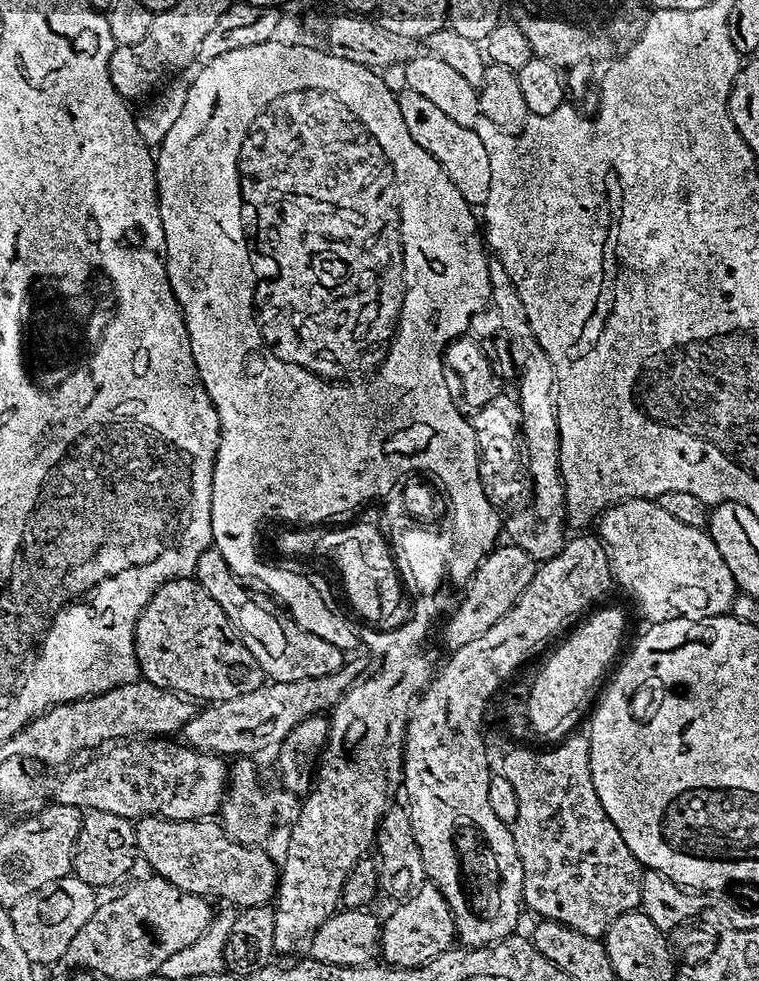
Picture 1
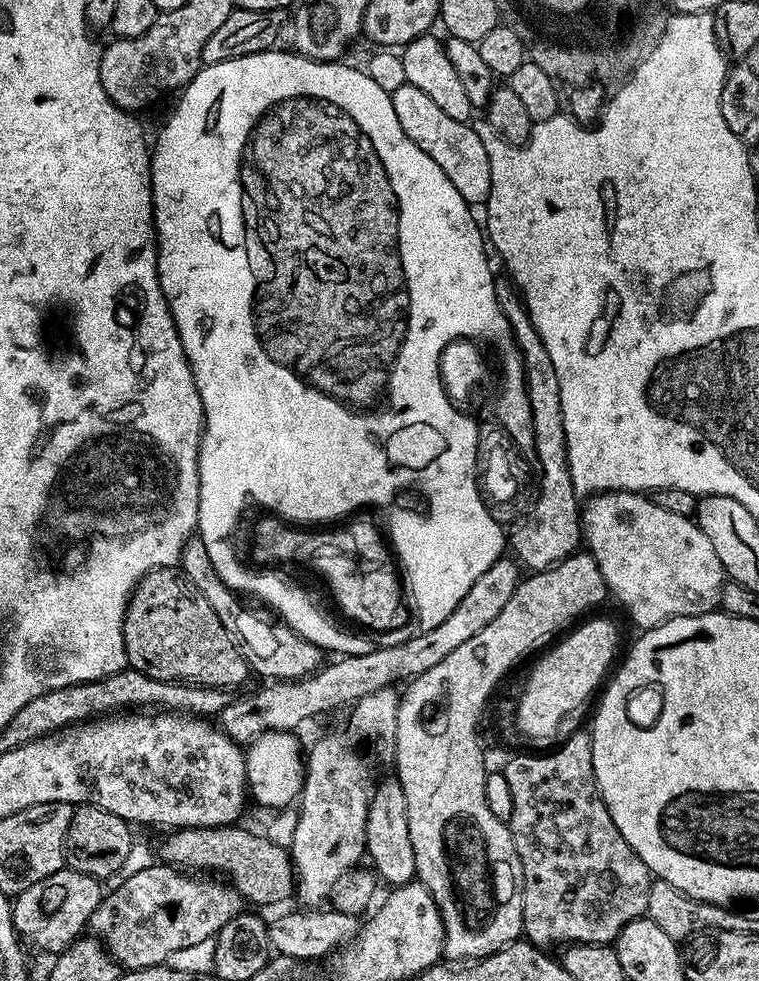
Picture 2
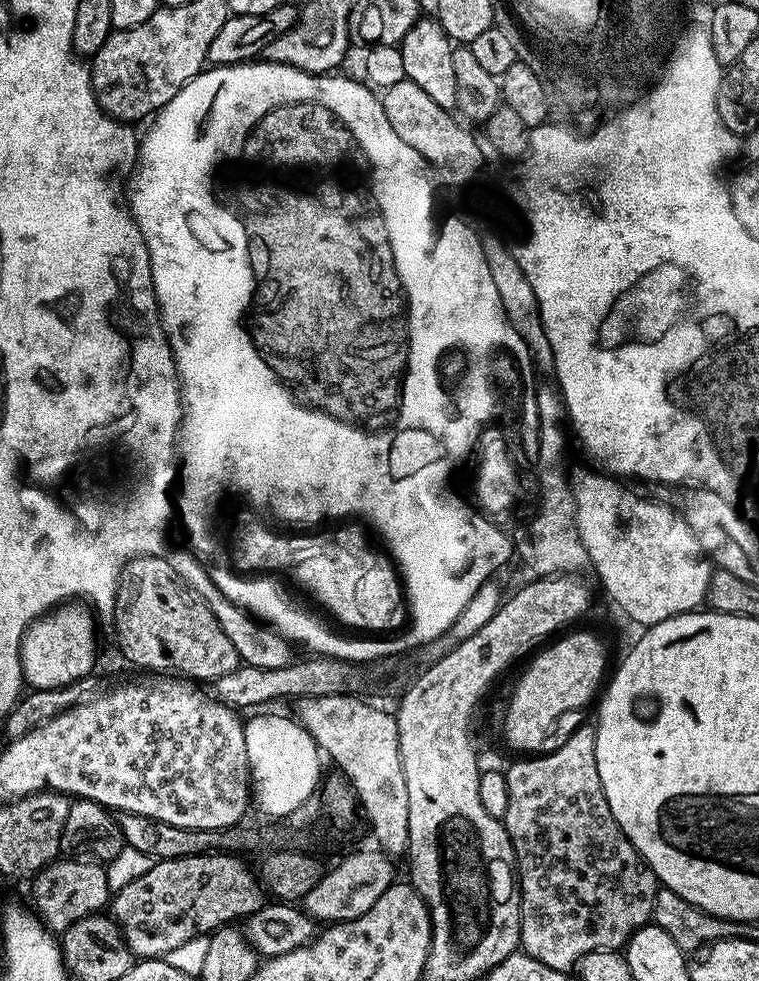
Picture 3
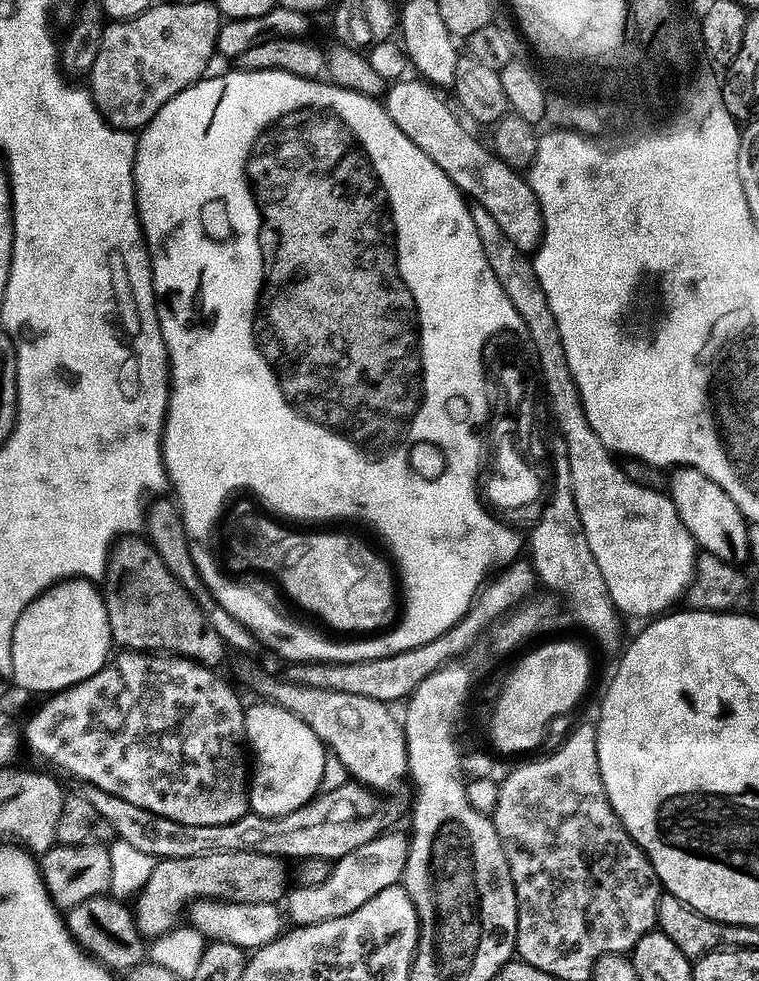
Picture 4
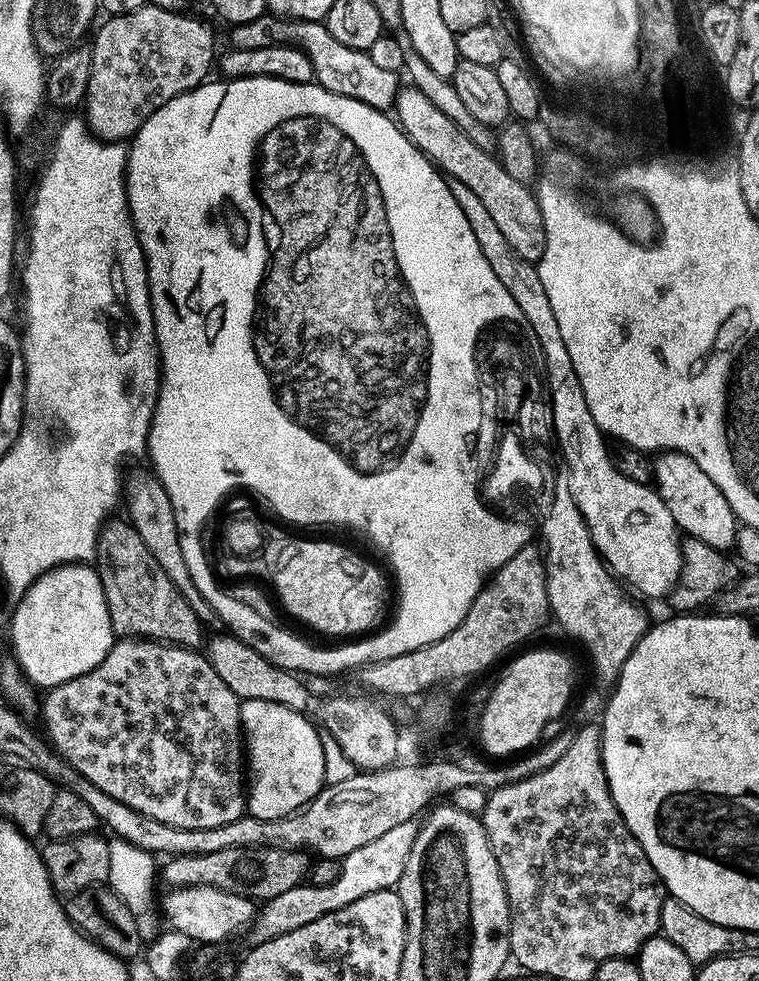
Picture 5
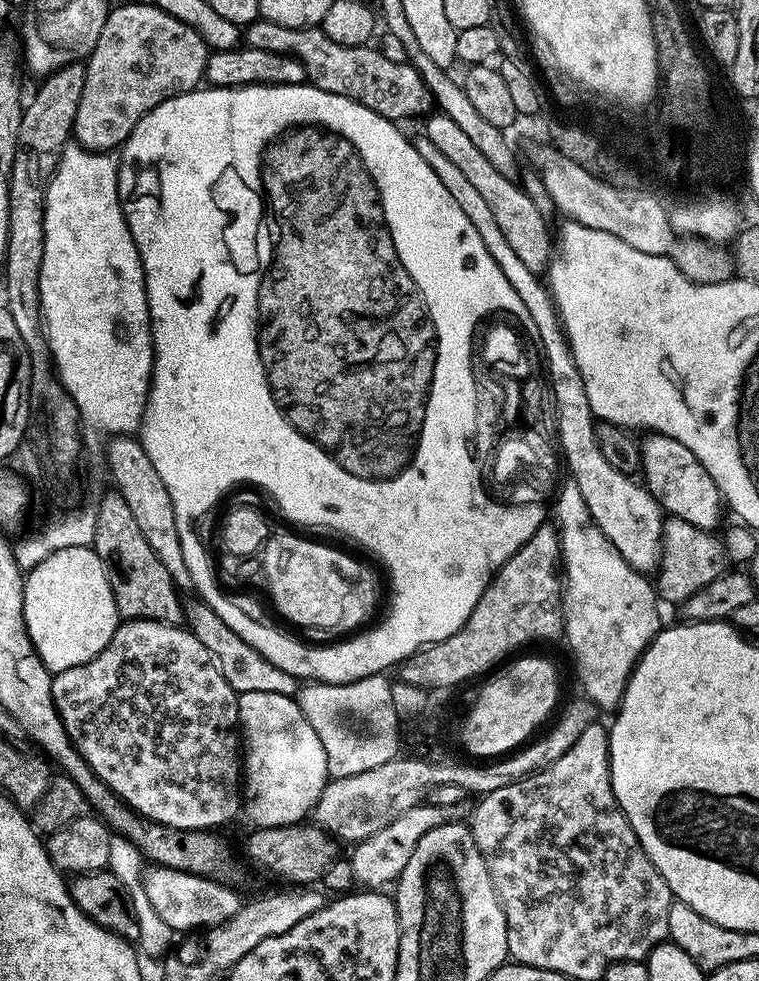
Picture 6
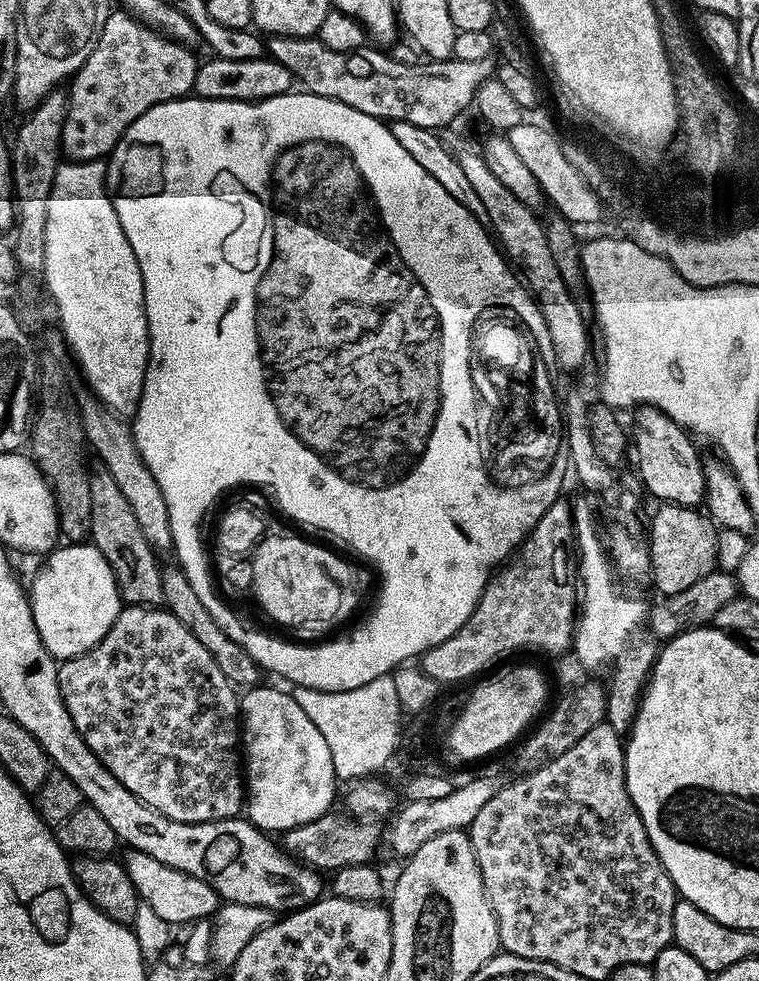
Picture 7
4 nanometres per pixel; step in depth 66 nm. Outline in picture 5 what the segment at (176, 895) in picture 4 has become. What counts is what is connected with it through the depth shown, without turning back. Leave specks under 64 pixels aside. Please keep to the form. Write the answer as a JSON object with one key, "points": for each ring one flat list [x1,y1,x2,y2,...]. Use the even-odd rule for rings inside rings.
{"points":[[231,848,218,850,214,854,198,854,197,856,173,856,163,865,162,880,168,883,169,889,186,886,214,886,226,890,230,894,249,896,251,900,266,902,270,898,278,898,285,890,294,890,294,886,305,883,310,876,309,853,299,848]]}

